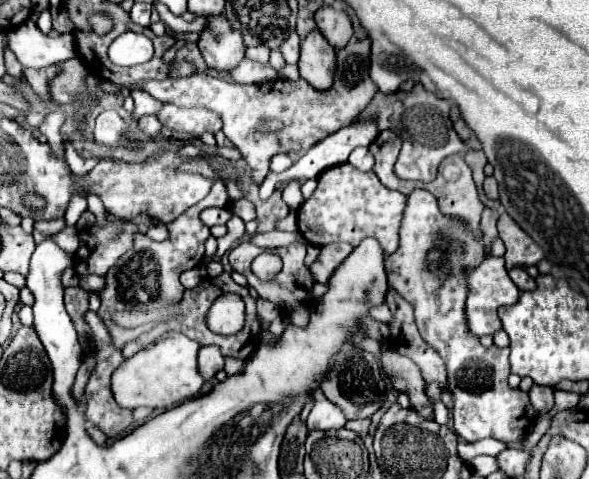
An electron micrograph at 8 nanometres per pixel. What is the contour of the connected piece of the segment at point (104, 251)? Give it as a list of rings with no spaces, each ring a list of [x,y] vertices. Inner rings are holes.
[[[109,216],[105,228],[91,228],[81,234],[79,246],[79,274],[99,274],[105,276],[107,270],[121,258],[133,242],[137,228],[131,222],[115,220]]]

